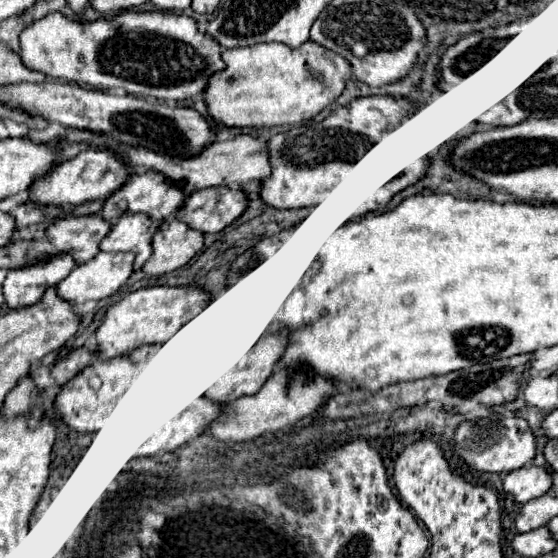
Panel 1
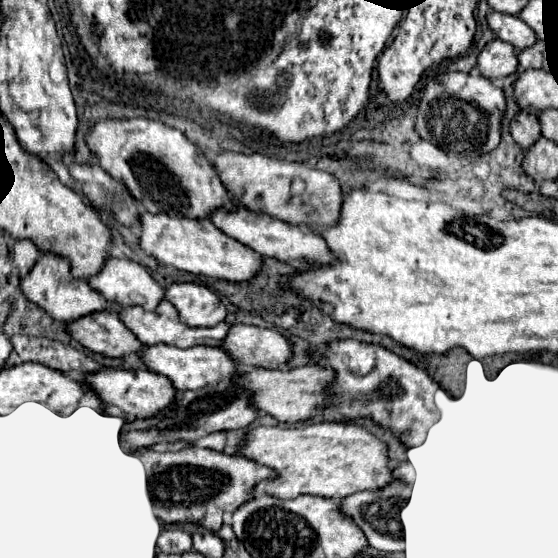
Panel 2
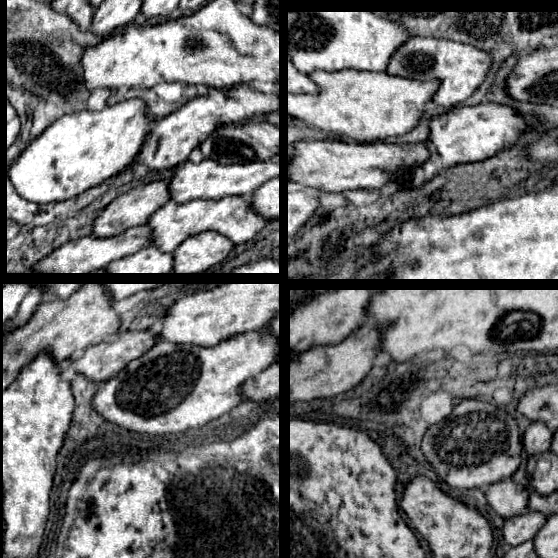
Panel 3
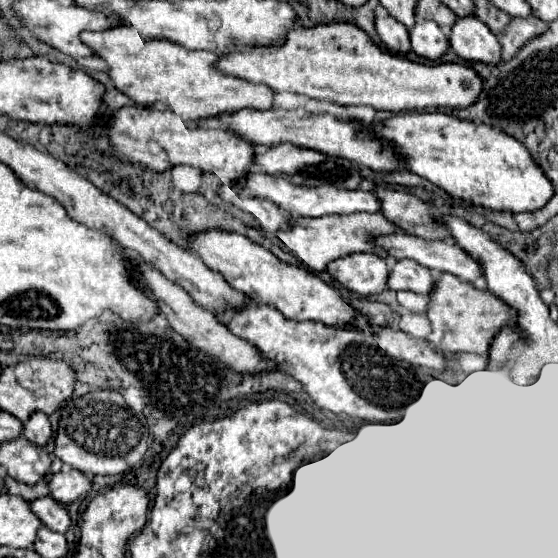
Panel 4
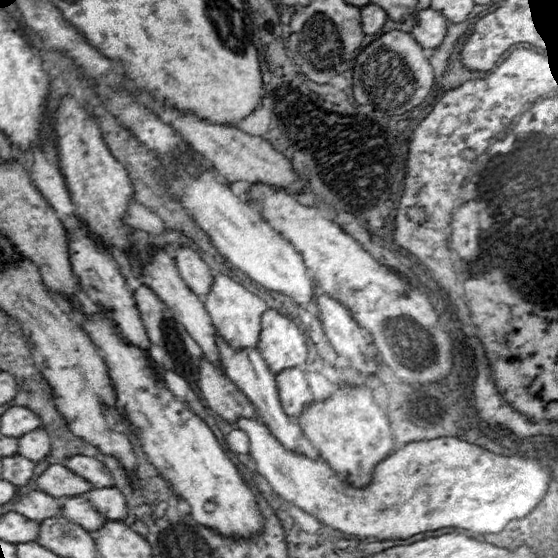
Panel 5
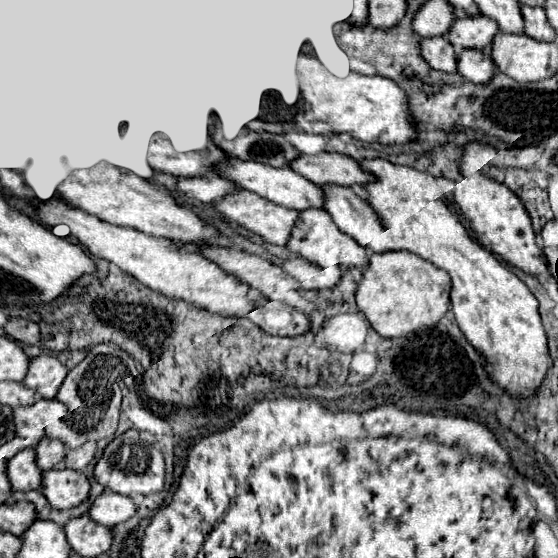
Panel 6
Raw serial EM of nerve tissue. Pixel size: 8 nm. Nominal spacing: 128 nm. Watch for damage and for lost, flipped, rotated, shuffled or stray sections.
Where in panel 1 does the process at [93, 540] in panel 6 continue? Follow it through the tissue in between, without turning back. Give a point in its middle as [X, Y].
[537, 513]

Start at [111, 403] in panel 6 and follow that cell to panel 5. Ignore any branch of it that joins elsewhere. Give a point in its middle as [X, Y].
[327, 35]

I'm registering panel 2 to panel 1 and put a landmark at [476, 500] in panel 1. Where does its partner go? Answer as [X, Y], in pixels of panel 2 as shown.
[458, 52]

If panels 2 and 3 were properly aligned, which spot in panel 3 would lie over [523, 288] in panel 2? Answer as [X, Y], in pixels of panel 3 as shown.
[543, 262]

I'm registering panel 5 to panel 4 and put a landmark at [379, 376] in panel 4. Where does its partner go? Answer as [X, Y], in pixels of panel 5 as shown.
[414, 344]

